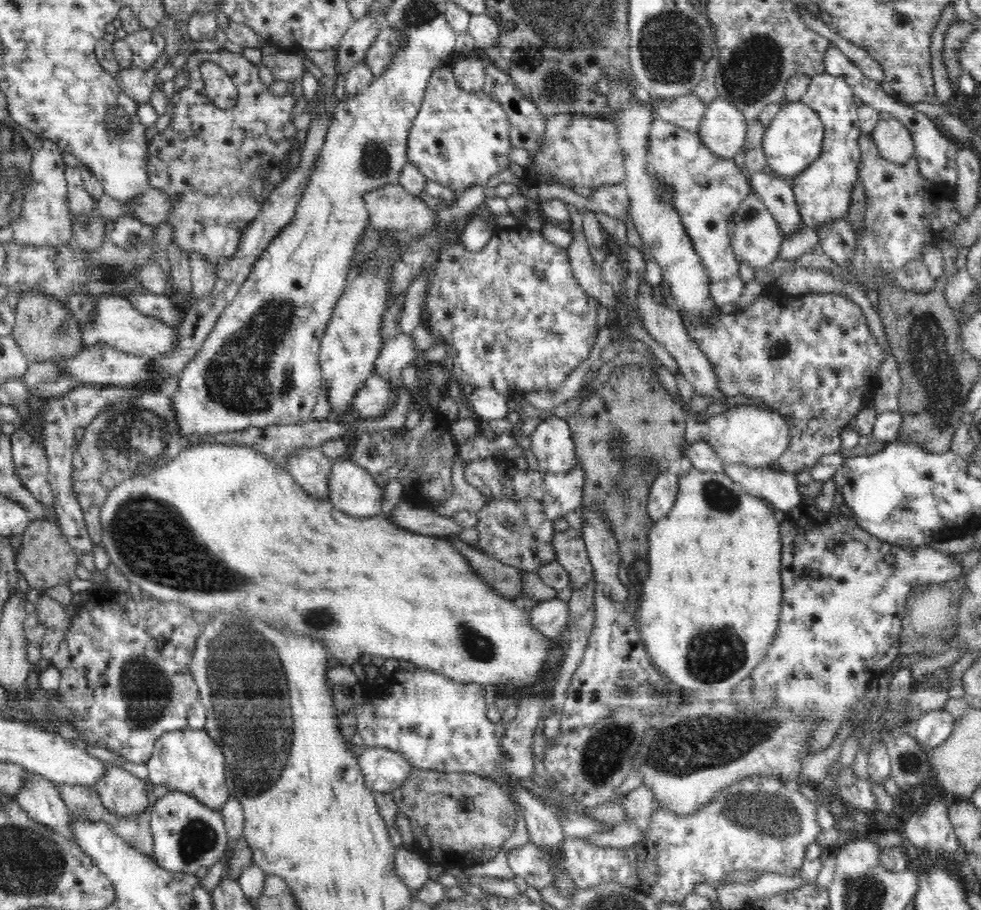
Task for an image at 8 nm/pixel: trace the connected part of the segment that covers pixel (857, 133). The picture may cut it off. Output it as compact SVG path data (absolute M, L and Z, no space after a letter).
M818 74L811 80L801 101L818 112L824 124L824 138L820 154L812 164L794 177L793 194L804 224L814 229L838 217L846 217L852 200L852 192L858 180L861 150L859 138L863 134L859 126L853 89L842 79L830 74Z

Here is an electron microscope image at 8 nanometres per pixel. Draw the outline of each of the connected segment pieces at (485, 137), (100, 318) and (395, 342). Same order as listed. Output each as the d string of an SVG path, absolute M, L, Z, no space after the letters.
M445 62L432 72L430 81L424 92L422 106L412 120L407 138L407 162L412 163L428 181L439 183L452 191L459 193L473 185L486 186L488 180L509 166L510 122L502 107L502 103L494 101L484 89L478 92L465 92L456 82L451 67Z
M106 294L105 296L96 296L95 312L90 322L90 328L86 328L81 333L81 339L86 346L92 346L96 343L107 343L116 350L135 354L140 357L146 357L150 360L169 353L177 341L176 328L170 328L160 320L143 314L138 311L128 298L118 297L117 295Z
M398 334L383 342L378 353L374 372L376 376L387 378L390 383L400 377L400 373L408 364L416 362L416 354L420 351L413 343L411 334Z

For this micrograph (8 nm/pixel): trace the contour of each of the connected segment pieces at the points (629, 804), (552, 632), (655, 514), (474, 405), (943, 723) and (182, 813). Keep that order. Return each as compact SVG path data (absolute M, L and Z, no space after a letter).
M642 784L630 791L623 803L626 819L636 821L642 829L642 836L644 836L649 829L649 818L652 810L656 808L654 791L648 785Z
M562 600L540 601L537 606L527 612L530 626L540 634L556 638L568 630L571 625L568 616L568 605Z
M666 471L655 476L652 481L646 512L654 520L660 520L668 514L678 494L679 475Z
M475 387L465 401L484 424L492 419L506 419L508 416L507 397L492 387Z
M946 710L924 711L912 725L911 734L922 747L931 751L950 736L954 721Z
M169 791L154 802L149 817L153 834L152 857L160 868L194 875L200 868L214 866L228 854L230 842L221 812L205 806L190 794Z

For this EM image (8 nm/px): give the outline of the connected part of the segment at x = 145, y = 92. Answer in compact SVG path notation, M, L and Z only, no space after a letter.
M126 67L121 68L116 74L115 82L120 86L123 96L132 97L139 106L142 106L144 101L150 101L158 75L154 68L141 70L138 67Z

